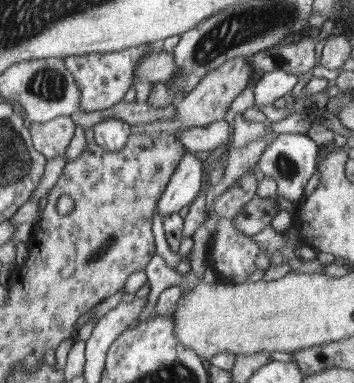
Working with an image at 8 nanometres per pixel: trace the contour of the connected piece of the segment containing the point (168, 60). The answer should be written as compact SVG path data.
M160 48L151 54L145 54L136 68L136 81L147 80L151 83L166 82L177 76L177 65L173 61L173 52Z

